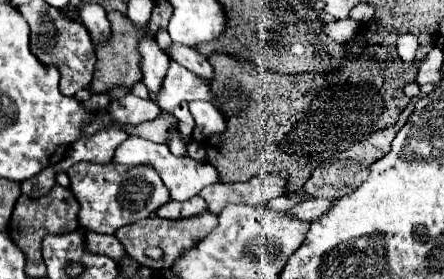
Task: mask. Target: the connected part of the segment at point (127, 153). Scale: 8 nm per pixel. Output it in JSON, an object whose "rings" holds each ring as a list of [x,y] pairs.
{"rings":[[[131,134],[117,150],[115,150],[115,158],[113,158],[115,164],[123,164],[123,166],[139,166],[139,164],[145,164],[145,166],[151,166],[161,178],[163,178],[163,184],[169,188],[171,192],[171,200],[189,200],[193,196],[197,196],[197,192],[209,184],[215,184],[217,182],[217,170],[207,164],[207,162],[197,162],[193,158],[177,158],[171,154],[169,146],[167,144],[157,144],[157,142],[151,142],[147,138],[141,138],[141,136],[135,136]]]}

